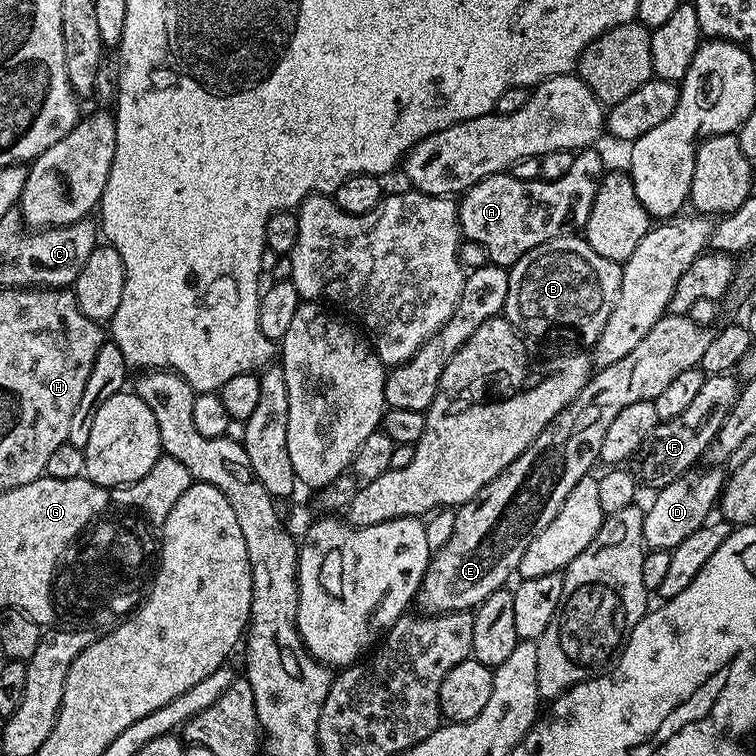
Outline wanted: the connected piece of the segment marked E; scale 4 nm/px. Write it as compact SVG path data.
M665 314L661 320L654 322L654 330L650 330L650 334L646 334L646 338L642 338L642 342L638 342L638 346L634 346L634 350L630 350L626 358L614 362L614 366L593 371L578 398L574 398L570 406L562 409L549 422L546 430L542 430L542 434L534 438L534 442L515 462L502 470L498 478L489 482L479 496L455 509L452 536L446 546L439 548L429 559L428 569L416 592L415 603L420 604L419 611L424 614L467 612L480 605L491 592L505 587L509 583L507 580L519 569L526 546L530 546L530 542L534 542L534 538L538 538L539 532L549 524L550 518L558 514L562 502L566 502L566 494L570 494L570 490L578 486L580 479L593 471L592 463L595 465L599 461L602 438L606 435L610 422L614 422L614 417L625 406L634 402L656 400L672 379L682 374L682 370L697 367L706 346L710 346L712 334L712 328L698 326L698 322L694 322L689 316Z

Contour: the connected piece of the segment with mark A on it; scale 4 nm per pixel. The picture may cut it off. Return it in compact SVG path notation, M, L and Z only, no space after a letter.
M599 147L579 149L574 166L557 180L519 181L511 174L482 178L459 197L460 234L465 241L473 240L484 248L489 261L509 269L534 246L550 242L565 234L579 233L590 218L598 186L606 171Z

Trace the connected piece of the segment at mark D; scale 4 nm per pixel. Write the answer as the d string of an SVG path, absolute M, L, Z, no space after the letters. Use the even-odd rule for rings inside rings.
M721 467L721 469L708 468L705 472L700 471L701 470L693 470L687 472L686 475L680 476L674 482L670 482L670 486L659 489L659 491L653 495L656 497L653 498L652 505L647 505L644 513L644 542L649 549L671 550L676 548L678 542L690 538L690 534L694 534L694 530L698 530L698 526L709 523L710 517L713 515L711 512L714 512L723 493L726 483L726 472L723 467Z

